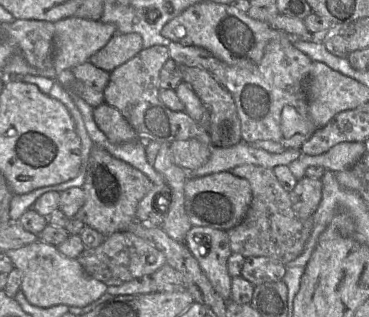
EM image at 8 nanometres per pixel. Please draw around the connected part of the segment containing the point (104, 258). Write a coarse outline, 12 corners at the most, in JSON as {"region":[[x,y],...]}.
{"region":[[128,230],[76,259],[90,277],[120,286],[166,264]]}

